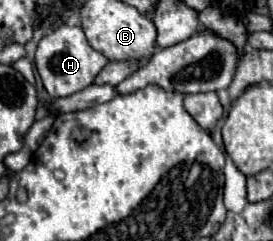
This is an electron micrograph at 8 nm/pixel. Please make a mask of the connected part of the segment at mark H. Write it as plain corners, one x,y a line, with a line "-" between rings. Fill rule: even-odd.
67,24
59,26
53,32
49,32
47,36
43,36
39,46
37,46
37,54
35,54
37,72
39,72
39,76
43,80
43,86
49,92
51,98
71,96
71,94
91,86
95,76
101,72
101,68
107,62
109,60
101,52
91,48
91,44
87,42
81,26
67,26

